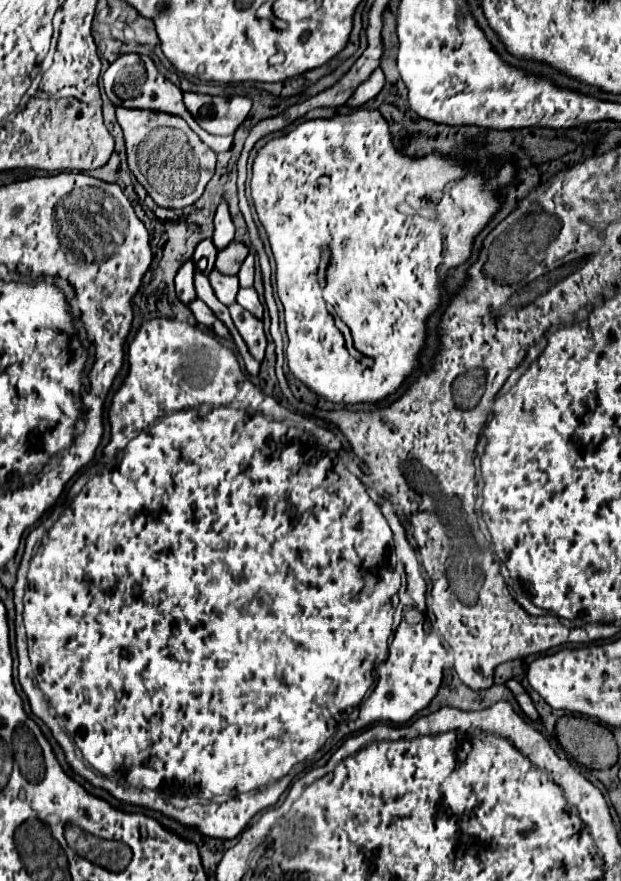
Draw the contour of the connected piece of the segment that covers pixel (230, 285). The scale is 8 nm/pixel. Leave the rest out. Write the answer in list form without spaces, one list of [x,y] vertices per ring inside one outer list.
[[[212,270],[208,278],[210,278],[210,284],[212,284],[212,288],[214,288],[214,292],[222,304],[230,306],[236,302],[236,294],[240,290],[236,276],[224,276],[218,270]]]

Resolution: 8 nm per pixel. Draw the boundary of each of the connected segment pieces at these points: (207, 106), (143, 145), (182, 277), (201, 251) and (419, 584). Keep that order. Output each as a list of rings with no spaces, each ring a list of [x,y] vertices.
[[[184,92],[184,104],[194,120],[210,134],[228,136],[246,120],[252,100],[246,96],[220,98],[210,94]]]
[[[118,106],[116,118],[124,130],[128,168],[146,188],[152,200],[162,208],[192,206],[202,196],[206,184],[214,174],[214,150],[210,150],[176,114]]]
[[[188,260],[176,274],[176,296],[180,298],[180,302],[184,304],[190,304],[192,300],[196,300],[196,294],[194,294],[194,272],[196,272],[196,266],[192,260]]]
[[[202,240],[202,242],[198,244],[198,248],[194,251],[194,260],[206,256],[206,258],[208,258],[208,272],[210,272],[210,270],[214,268],[214,260],[216,260],[217,254],[218,250],[216,250],[216,246],[212,244],[212,240]]]
[[[404,544],[398,548],[398,558],[402,560],[404,572],[406,572],[406,592],[414,600],[414,606],[420,612],[424,612],[426,610],[426,584],[420,576],[416,554],[410,550],[408,544]]]

